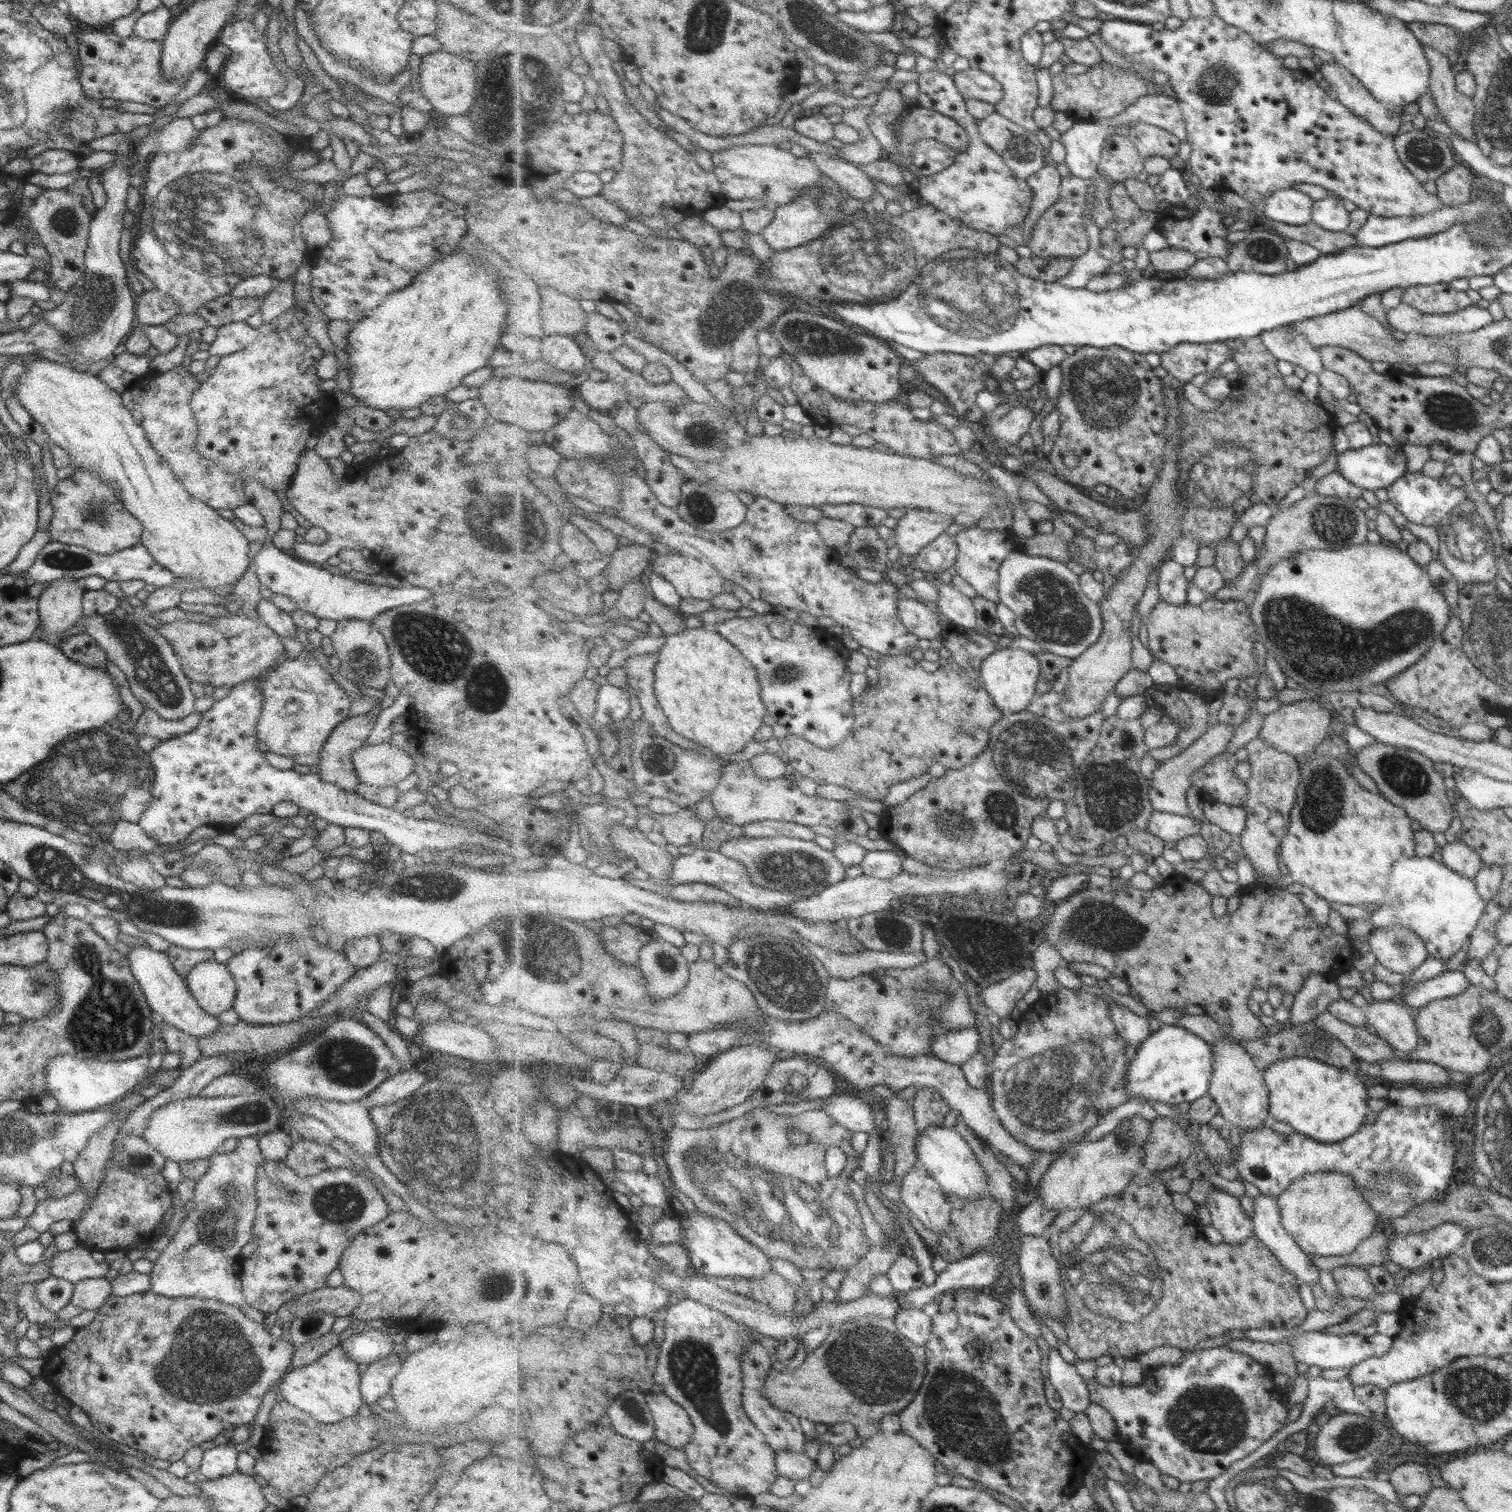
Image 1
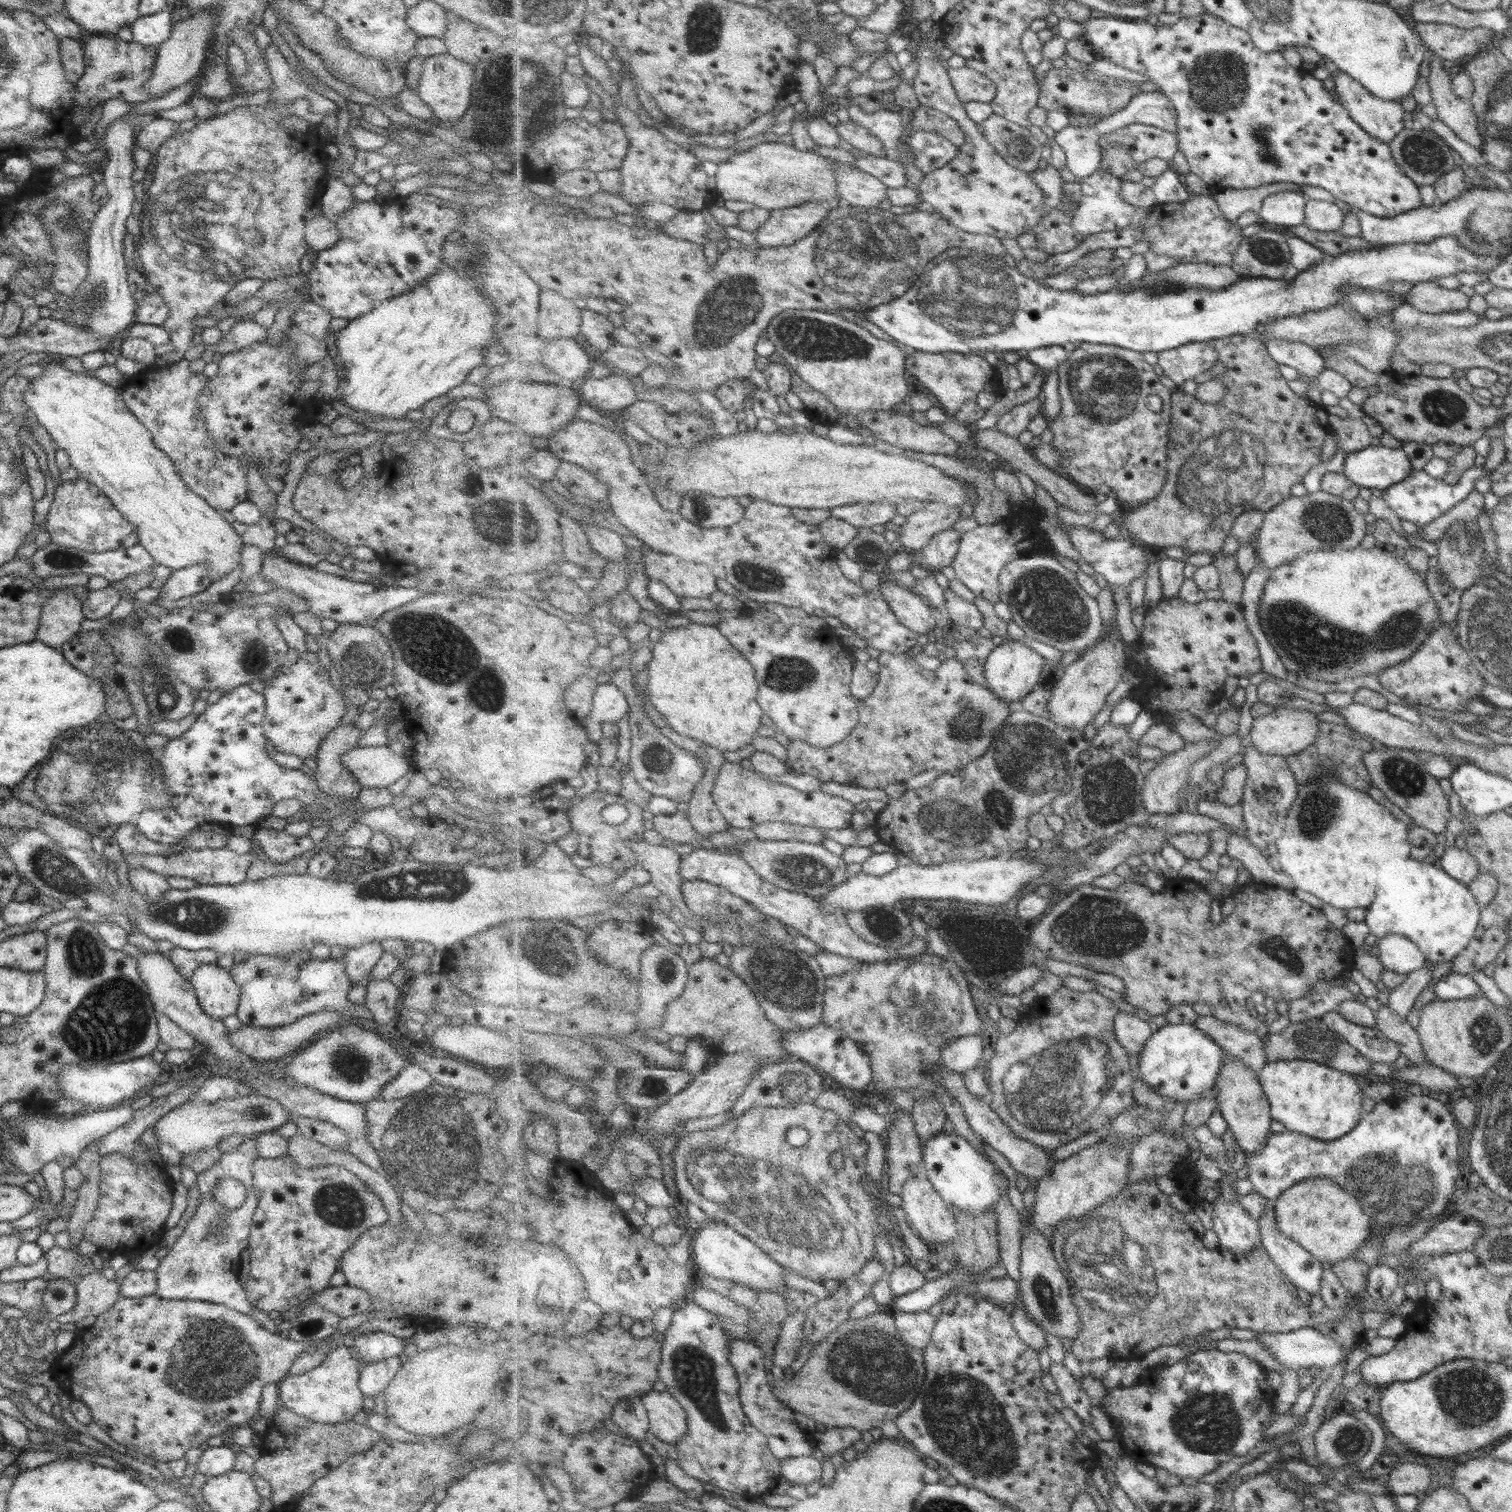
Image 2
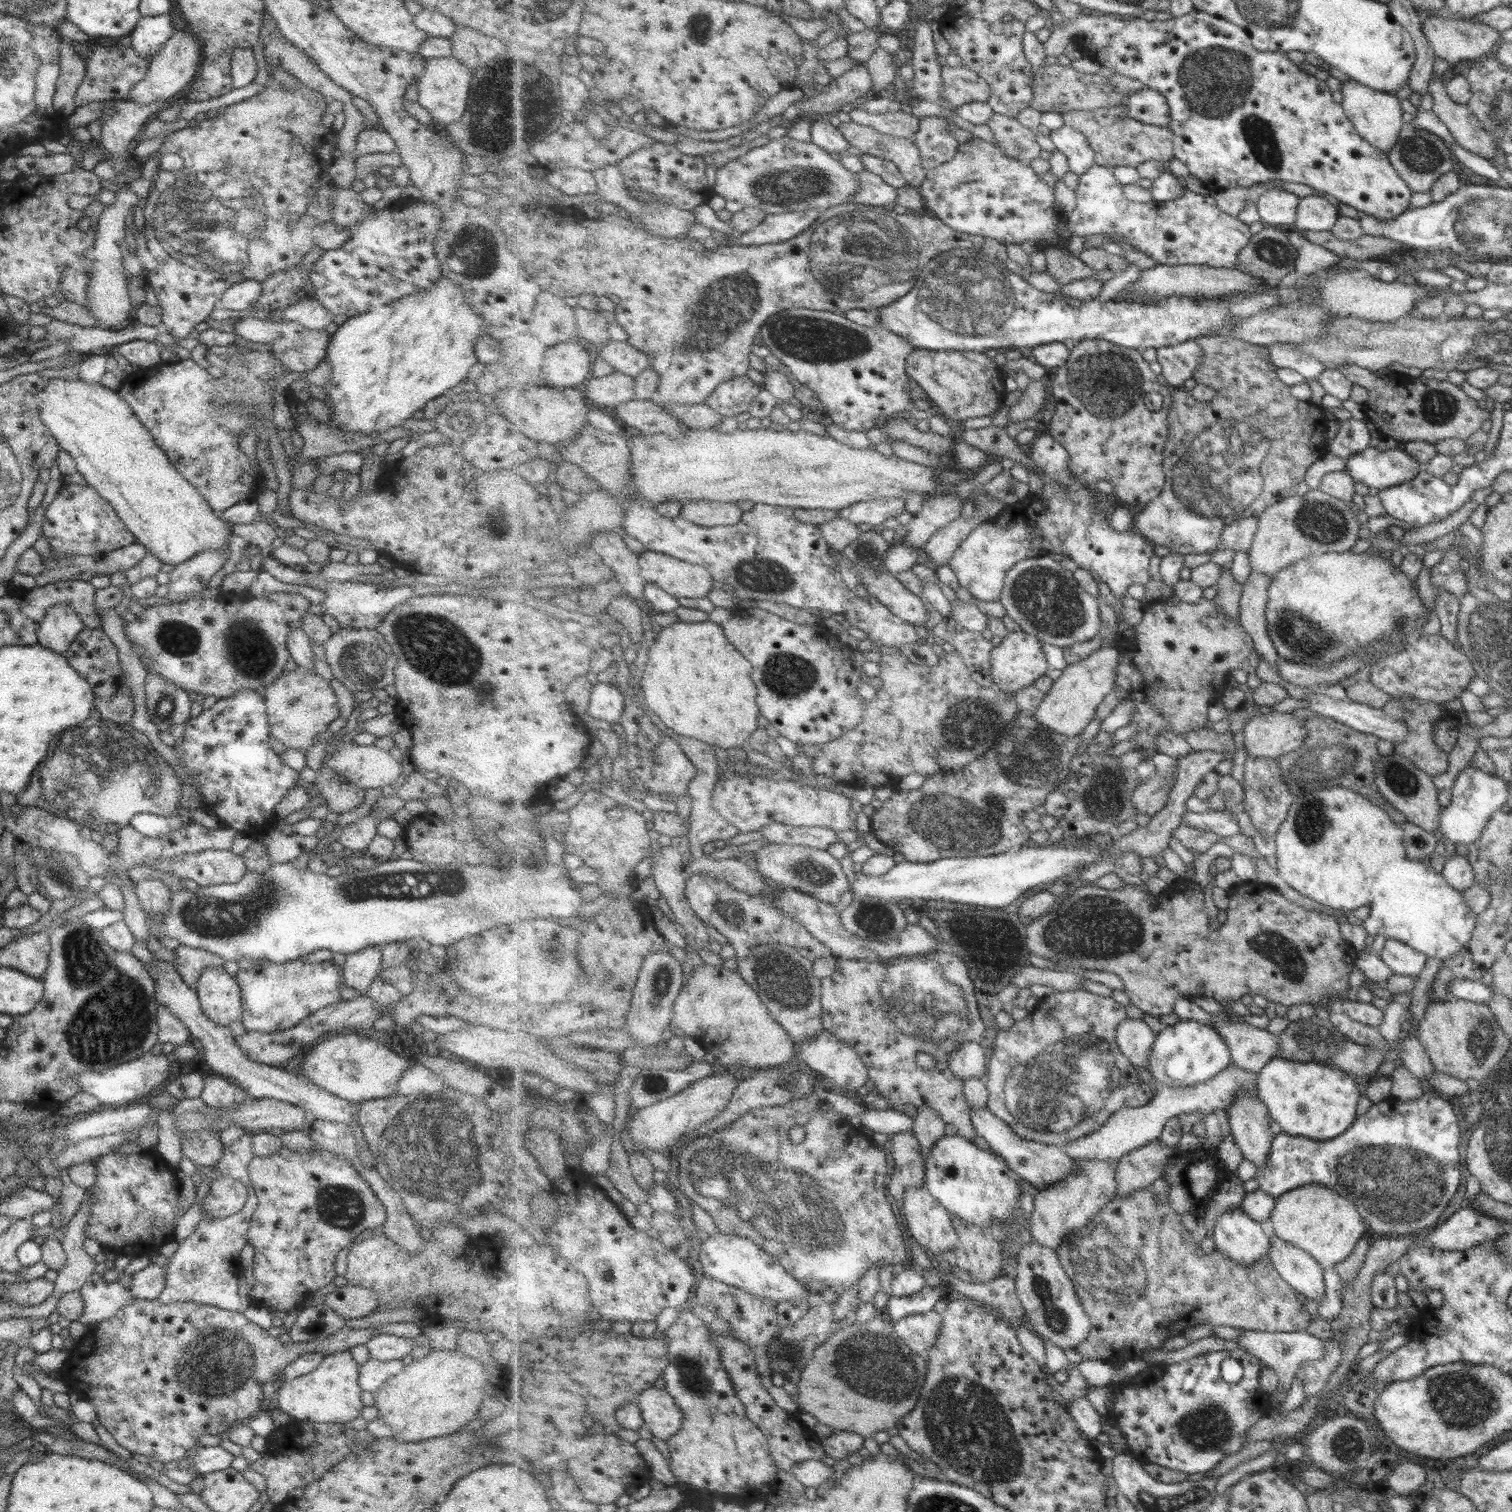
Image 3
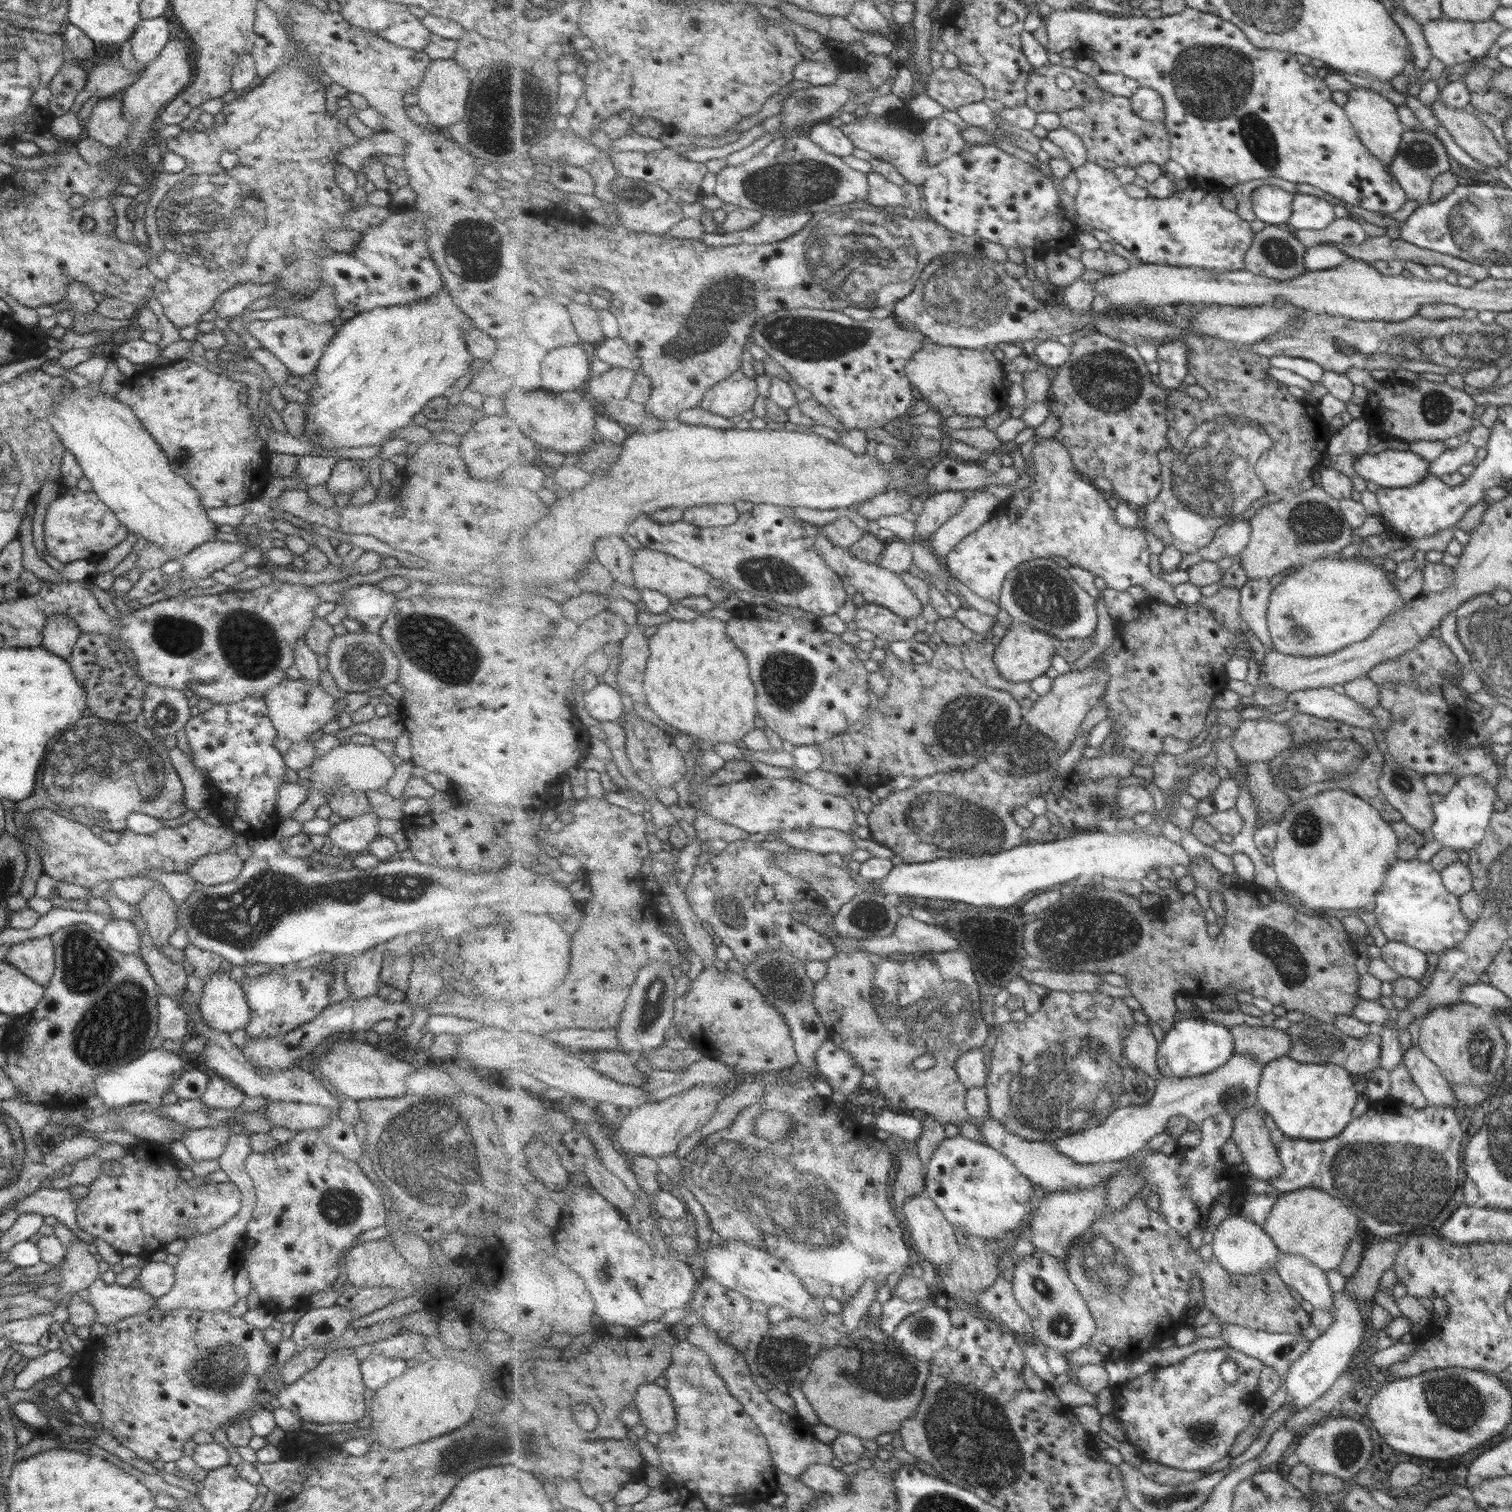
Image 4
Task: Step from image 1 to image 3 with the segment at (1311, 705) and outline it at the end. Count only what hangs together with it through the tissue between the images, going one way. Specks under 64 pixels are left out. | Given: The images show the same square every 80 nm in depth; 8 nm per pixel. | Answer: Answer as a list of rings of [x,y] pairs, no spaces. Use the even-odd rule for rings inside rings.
[[[1268,710],[1249,721],[1244,732],[1248,756],[1271,759],[1303,749],[1308,734],[1304,719]]]

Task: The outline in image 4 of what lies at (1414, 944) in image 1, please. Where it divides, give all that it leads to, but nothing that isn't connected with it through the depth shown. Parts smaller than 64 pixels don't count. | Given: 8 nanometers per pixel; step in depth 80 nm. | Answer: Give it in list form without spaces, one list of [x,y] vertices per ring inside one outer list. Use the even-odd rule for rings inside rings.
[[[1388,941],[1381,950],[1381,959],[1400,977],[1420,980],[1426,974],[1428,963],[1421,950],[1396,941]]]

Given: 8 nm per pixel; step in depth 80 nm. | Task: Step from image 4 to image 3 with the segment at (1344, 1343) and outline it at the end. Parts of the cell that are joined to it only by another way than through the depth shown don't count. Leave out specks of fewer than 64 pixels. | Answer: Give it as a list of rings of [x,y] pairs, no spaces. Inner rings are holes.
[[[1329,1338],[1325,1340],[1325,1356],[1318,1360],[1304,1362],[1304,1366],[1298,1371],[1297,1377],[1303,1381],[1306,1399],[1320,1395],[1341,1358],[1342,1353],[1339,1344]]]

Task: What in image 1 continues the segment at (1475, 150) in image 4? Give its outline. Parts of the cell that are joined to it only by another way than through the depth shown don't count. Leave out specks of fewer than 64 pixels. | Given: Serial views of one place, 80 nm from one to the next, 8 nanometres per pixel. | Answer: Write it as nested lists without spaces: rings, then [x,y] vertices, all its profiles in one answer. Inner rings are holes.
[[[1423,46],[1430,66],[1430,90],[1439,115],[1451,126],[1456,134],[1468,141],[1475,140],[1473,129],[1475,107],[1470,98],[1458,92],[1451,61],[1430,46]]]

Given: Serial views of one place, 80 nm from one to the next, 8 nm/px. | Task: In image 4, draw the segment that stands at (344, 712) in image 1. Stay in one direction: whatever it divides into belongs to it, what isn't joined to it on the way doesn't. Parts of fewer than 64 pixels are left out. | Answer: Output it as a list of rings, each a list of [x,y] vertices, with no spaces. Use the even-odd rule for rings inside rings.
[[[286,677],[280,684],[273,686],[264,698],[269,710],[269,717],[276,729],[278,739],[286,738],[296,744],[309,740],[313,732],[322,730],[335,716],[337,699],[323,689],[322,685],[315,685],[305,681],[304,677],[290,679]]]

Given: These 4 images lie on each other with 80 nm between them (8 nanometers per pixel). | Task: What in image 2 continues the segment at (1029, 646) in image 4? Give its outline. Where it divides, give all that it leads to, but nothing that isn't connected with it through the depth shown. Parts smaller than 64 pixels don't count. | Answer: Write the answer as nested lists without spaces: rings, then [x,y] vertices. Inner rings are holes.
[[[1005,641],[992,653],[985,666],[986,685],[999,695],[1000,698],[1017,707],[1036,688],[1040,687],[1048,661],[1038,651],[1022,641]]]

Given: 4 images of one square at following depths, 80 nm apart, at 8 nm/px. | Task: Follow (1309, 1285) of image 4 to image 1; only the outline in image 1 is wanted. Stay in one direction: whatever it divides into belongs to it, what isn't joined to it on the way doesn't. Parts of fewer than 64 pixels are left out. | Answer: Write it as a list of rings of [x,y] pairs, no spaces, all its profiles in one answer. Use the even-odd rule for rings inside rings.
[[[1259,1194],[1255,1197],[1256,1235],[1263,1240],[1277,1255],[1284,1266],[1304,1284],[1320,1283],[1320,1269],[1312,1263],[1310,1254],[1288,1232],[1283,1222],[1279,1197]]]

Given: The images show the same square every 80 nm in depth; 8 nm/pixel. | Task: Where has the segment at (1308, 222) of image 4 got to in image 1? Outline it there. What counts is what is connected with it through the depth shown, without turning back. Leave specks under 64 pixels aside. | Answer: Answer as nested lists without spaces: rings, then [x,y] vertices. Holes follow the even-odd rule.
[[[1336,196],[1315,200],[1311,214],[1314,216],[1314,223],[1324,230],[1342,232],[1350,224],[1349,212]]]

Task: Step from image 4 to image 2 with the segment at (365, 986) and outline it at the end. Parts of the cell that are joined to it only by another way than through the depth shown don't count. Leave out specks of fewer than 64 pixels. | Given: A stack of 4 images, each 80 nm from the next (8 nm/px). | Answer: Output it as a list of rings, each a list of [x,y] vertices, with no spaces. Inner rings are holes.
[[[378,941],[348,947],[342,959],[345,962],[348,976],[351,978],[350,982],[353,985],[366,985],[368,973],[384,953],[382,945]]]

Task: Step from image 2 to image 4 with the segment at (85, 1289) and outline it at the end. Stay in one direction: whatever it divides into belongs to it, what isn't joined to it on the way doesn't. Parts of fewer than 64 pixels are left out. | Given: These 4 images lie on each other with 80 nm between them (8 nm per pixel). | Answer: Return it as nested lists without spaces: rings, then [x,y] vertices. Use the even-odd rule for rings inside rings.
[[[99,1276],[87,1288],[87,1300],[95,1314],[93,1322],[107,1325],[138,1314],[148,1307],[156,1307],[157,1298],[146,1294],[141,1288],[106,1284]]]

